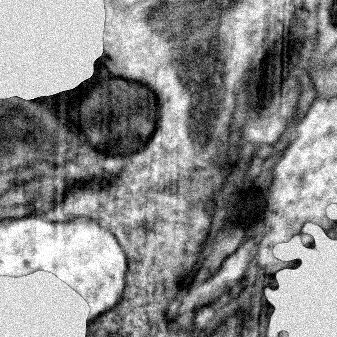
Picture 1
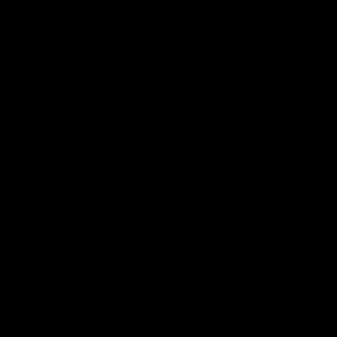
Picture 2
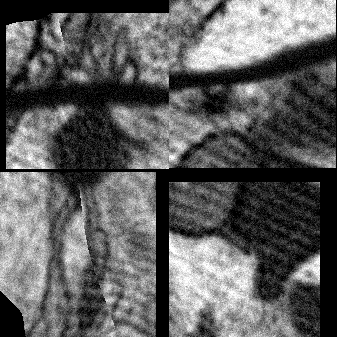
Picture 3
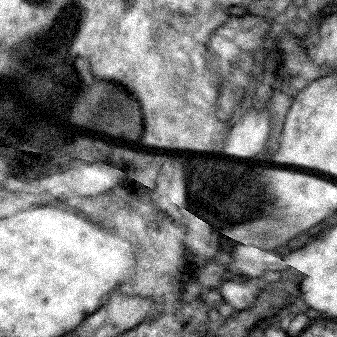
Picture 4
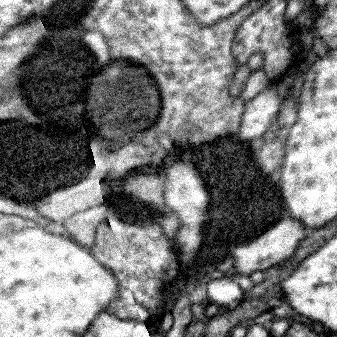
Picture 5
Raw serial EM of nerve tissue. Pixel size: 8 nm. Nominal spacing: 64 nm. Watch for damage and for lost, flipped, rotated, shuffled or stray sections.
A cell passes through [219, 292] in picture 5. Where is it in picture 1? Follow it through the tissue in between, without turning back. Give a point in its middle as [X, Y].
[202, 318]

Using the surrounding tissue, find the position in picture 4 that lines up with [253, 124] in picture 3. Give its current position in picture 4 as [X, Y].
[68, 140]

